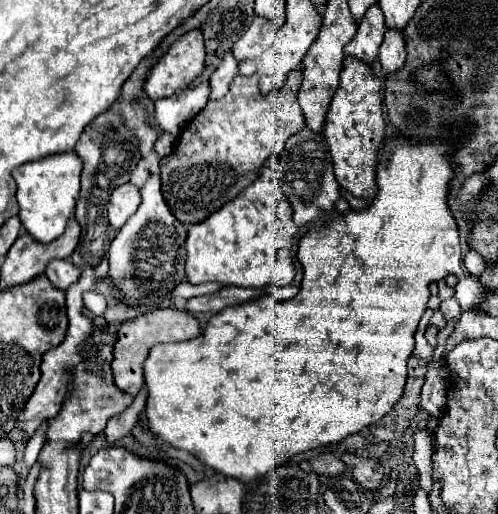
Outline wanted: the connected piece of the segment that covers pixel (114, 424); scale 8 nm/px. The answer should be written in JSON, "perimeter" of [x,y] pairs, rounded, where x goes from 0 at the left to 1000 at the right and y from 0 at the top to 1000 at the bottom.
{"perimeter":[[[281,759],[265,782],[265,790],[257,798],[249,798],[245,805],[237,809],[225,809],[209,833],[209,844],[213,844],[213,856],[217,864],[233,864],[237,856],[245,856],[253,844],[261,844],[265,829],[273,825],[277,817],[277,805],[289,798],[293,790],[293,759]]]}

